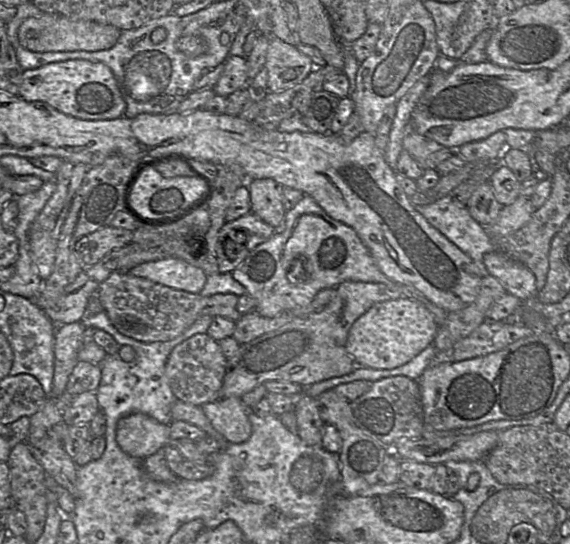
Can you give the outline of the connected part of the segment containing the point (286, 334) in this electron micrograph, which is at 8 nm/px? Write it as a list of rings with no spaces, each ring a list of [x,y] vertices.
[[[344,281],[340,283],[336,287],[336,296],[320,312],[311,313],[306,316],[295,317],[290,322],[288,322],[287,324],[285,324],[284,326],[282,326],[281,328],[277,330],[263,334],[248,343],[240,344],[240,347],[237,353],[231,358],[227,359],[228,360],[227,370],[226,370],[226,373],[223,379],[223,385],[221,389],[221,398],[240,397],[242,399],[243,395],[245,395],[248,391],[252,390],[258,385],[264,384],[267,381],[291,382],[291,383],[297,383],[303,387],[308,387],[312,384],[319,383],[321,381],[324,381],[330,378],[341,377],[341,376],[351,373],[352,371],[354,371],[357,365],[354,359],[347,353],[345,349],[345,345],[346,345],[348,332],[350,328],[352,327],[353,323],[361,315],[363,315],[368,309],[370,309],[374,304],[378,302],[387,301],[387,300],[397,299],[397,298],[400,298],[399,293],[392,291],[385,284],[382,284],[382,283],[355,282],[355,281]]]

